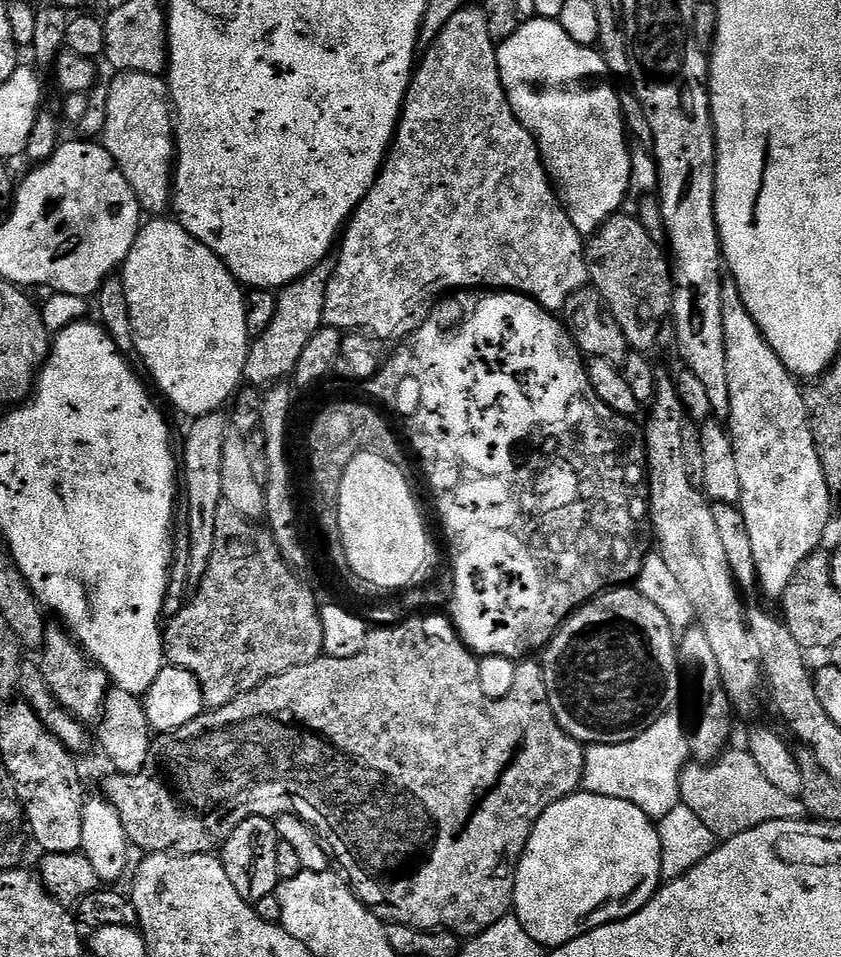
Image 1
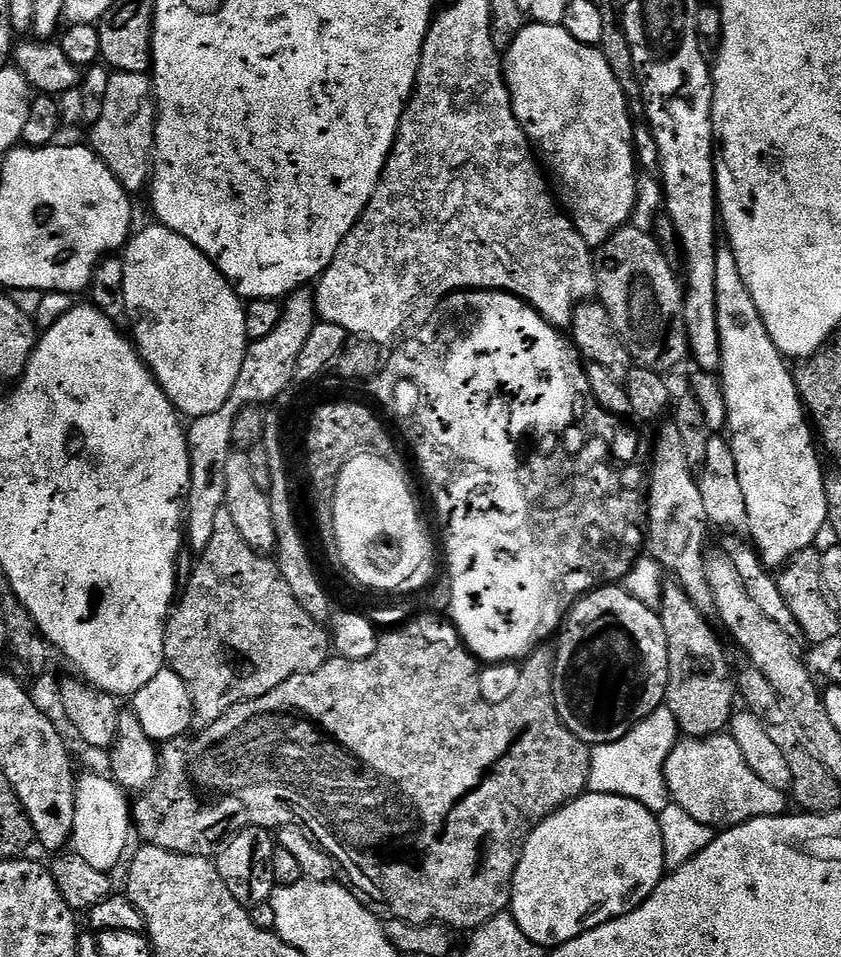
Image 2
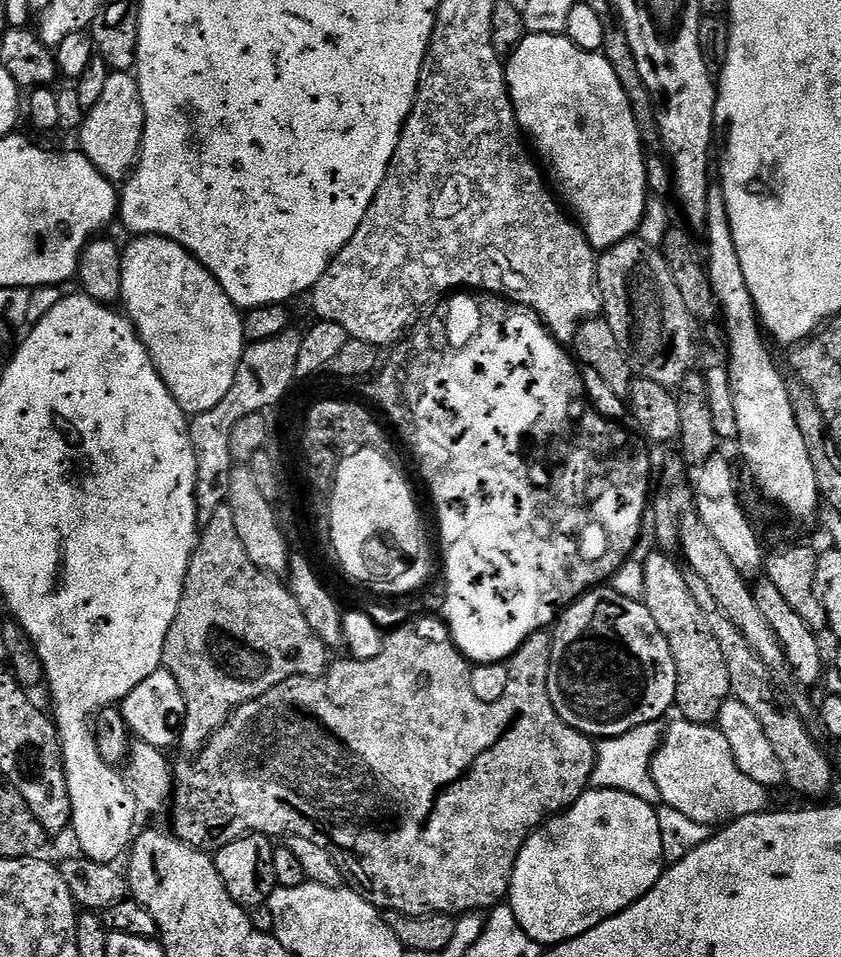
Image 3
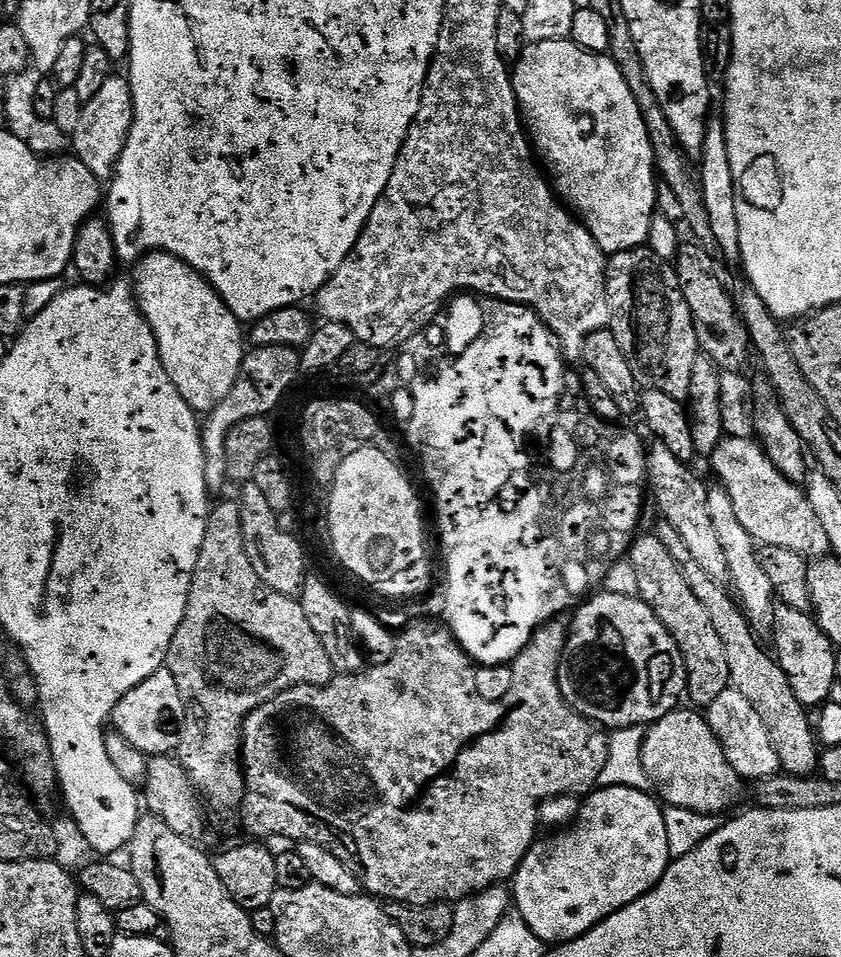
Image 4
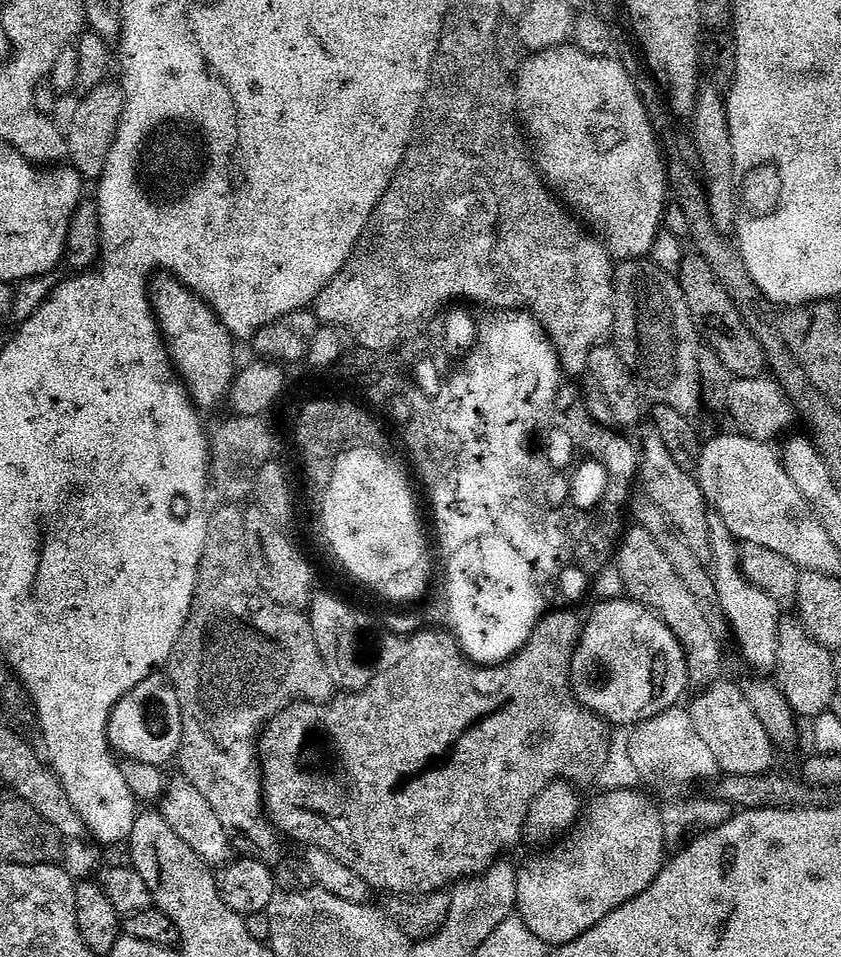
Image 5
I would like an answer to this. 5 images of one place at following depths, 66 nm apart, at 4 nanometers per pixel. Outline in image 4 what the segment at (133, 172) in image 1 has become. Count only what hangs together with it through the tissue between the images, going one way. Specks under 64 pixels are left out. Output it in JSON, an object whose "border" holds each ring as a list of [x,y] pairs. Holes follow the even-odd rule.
{"border":[[[114,74],[102,85],[102,90],[98,90],[98,94],[94,94],[94,98],[83,105],[82,120],[70,140],[71,147],[72,144],[76,147],[75,159],[82,161],[86,170],[93,172],[97,180],[107,181],[115,173],[116,163],[126,146],[131,125],[132,91],[123,75]]]}

